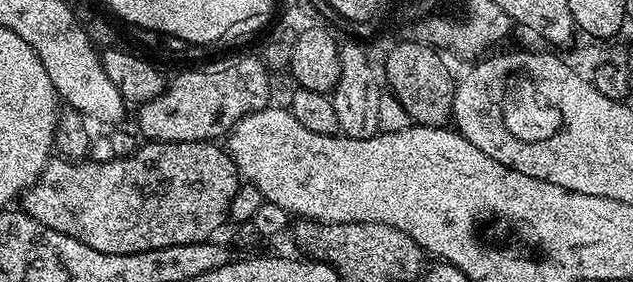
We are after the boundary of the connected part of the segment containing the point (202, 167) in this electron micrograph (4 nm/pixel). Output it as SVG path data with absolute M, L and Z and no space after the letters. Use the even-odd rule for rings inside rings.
M147 141L139 145L133 154L126 158L112 158L107 162L94 162L83 160L81 162L69 162L67 158L51 157L46 167L40 172L40 176L28 187L20 199L21 209L32 220L52 228L56 232L64 232L64 236L72 236L72 240L80 240L80 244L88 244L88 248L96 248L96 252L108 252L109 254L135 254L136 252L148 252L152 248L168 248L172 244L196 244L207 241L226 222L230 213L230 205L240 185L240 175L229 153L222 150L213 141L209 142L152 142Z

